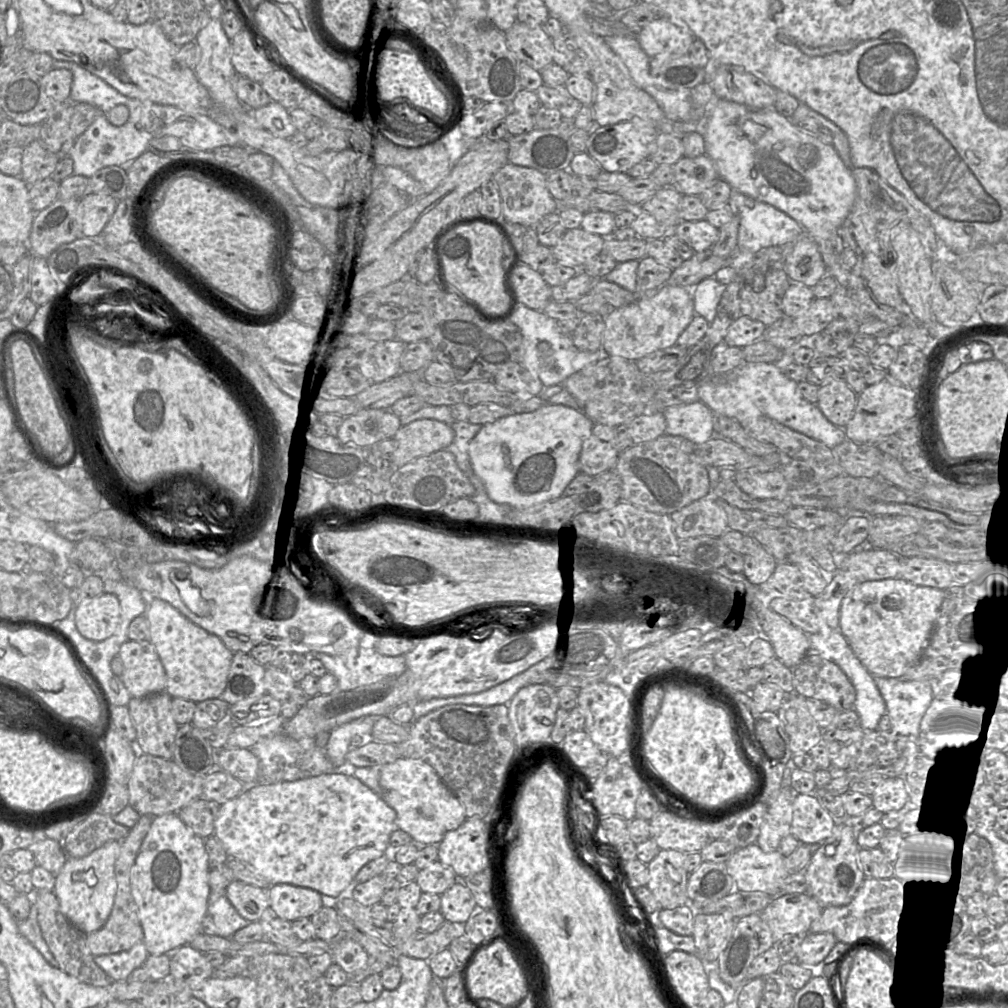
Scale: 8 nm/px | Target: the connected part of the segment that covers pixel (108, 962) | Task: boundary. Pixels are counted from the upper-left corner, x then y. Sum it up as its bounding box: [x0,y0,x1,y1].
[94,940,148,982]

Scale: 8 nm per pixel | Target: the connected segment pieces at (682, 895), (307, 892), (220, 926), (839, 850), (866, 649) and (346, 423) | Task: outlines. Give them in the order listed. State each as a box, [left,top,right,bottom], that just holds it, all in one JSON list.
[[647,849,689,909],[267,884,327,922],[207,890,250,937],[804,821,866,907],[839,577,944,678],[337,409,401,448]]

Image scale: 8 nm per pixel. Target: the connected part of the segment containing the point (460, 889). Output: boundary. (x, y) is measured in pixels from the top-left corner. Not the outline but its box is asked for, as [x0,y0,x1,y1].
[440,879,477,923]

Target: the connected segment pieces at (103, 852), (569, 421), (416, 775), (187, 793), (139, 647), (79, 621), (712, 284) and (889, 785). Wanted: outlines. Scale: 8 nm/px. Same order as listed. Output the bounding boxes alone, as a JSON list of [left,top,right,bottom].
[[53,841,120,934],[469,404,594,509],[380,757,465,845],[127,752,205,817],[120,640,166,698],[75,593,121,642],[692,277,726,323],[871,777,908,814]]

